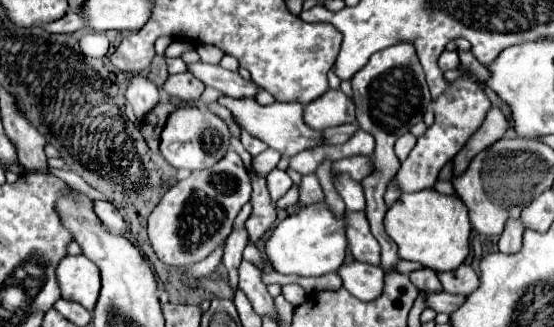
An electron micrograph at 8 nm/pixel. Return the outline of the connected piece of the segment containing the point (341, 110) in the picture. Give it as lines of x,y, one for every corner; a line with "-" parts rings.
327,89
321,97
305,105
303,121
315,131
343,123
355,123
355,105
343,95
343,91

